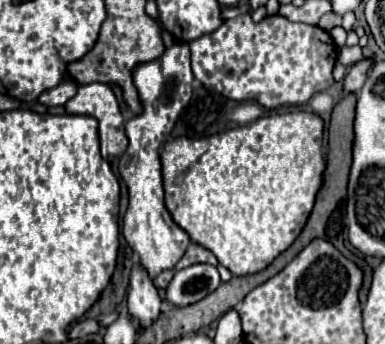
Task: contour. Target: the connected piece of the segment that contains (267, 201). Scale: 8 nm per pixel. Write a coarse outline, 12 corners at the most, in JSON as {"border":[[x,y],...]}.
{"border":[[301,109],[161,148],[165,206],[233,276],[293,244],[325,170]]}

